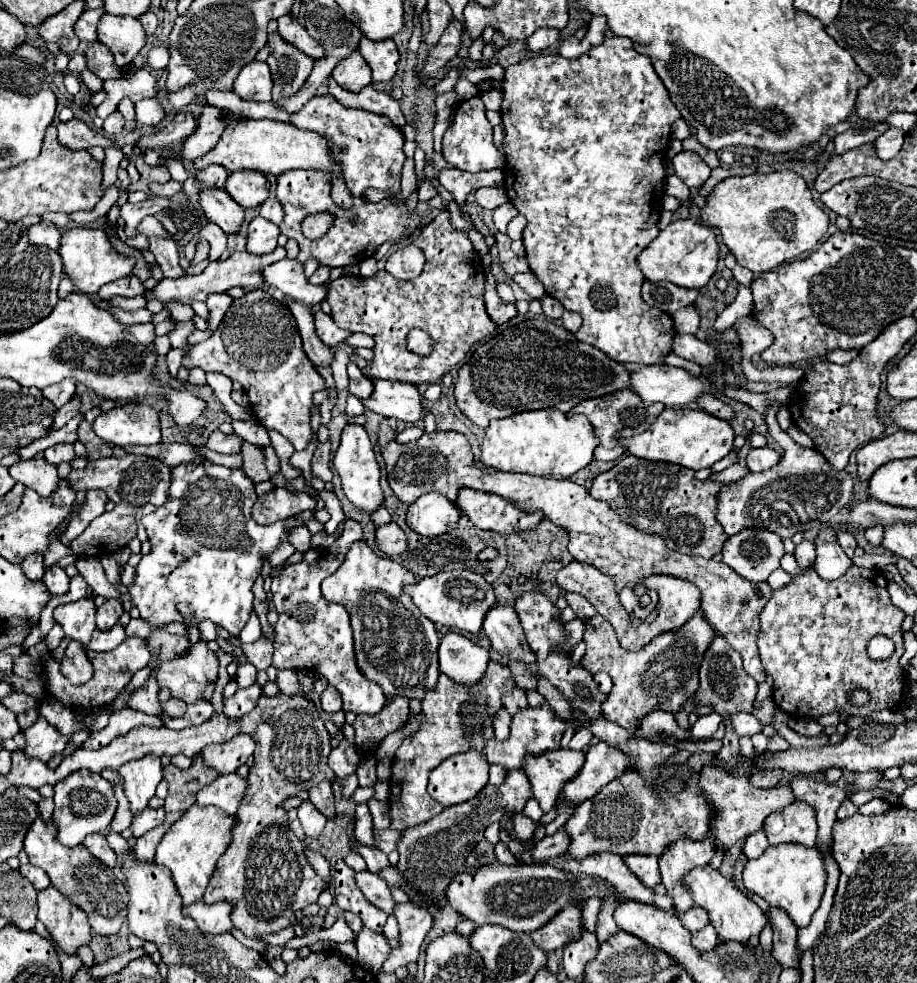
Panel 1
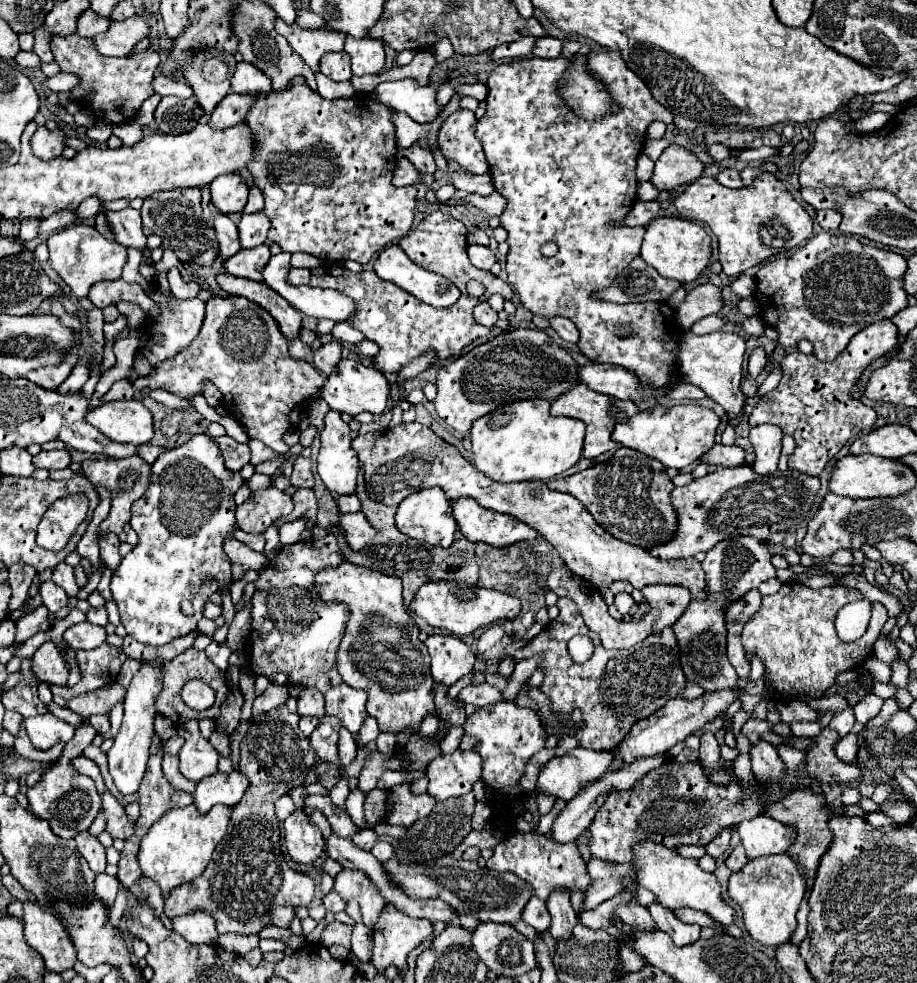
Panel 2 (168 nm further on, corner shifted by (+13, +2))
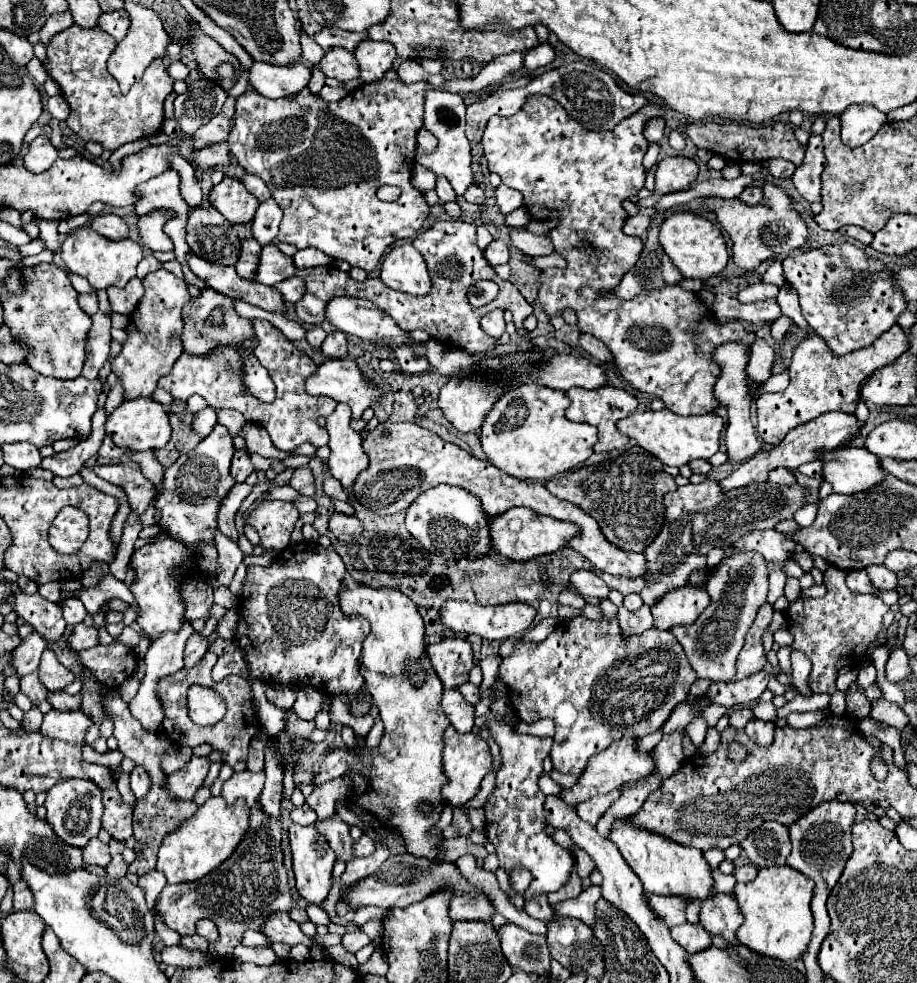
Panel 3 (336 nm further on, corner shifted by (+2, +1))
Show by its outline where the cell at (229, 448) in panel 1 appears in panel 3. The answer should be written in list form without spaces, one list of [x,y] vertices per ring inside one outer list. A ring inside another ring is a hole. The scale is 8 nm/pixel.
[[[237,449],[233,455],[233,465],[231,465],[231,475],[235,475],[237,483],[243,483],[251,473],[253,473],[253,463],[251,463],[251,453]]]

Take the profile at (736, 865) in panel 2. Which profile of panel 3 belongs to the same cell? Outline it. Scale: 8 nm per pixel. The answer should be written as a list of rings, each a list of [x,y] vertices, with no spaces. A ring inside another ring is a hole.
[[[741,865],[741,867],[735,867],[735,871],[733,871],[733,875],[735,875],[735,879],[737,879],[737,883],[747,883],[747,881],[751,881],[751,879],[755,879],[755,875],[757,875],[757,867],[755,865]]]

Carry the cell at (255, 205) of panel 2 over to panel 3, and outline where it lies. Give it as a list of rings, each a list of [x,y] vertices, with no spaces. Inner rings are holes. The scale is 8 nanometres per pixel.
[[[247,175],[247,177],[243,179],[243,183],[247,185],[247,189],[249,189],[259,201],[267,201],[267,199],[271,197],[271,191],[267,191],[267,185],[265,185],[259,177],[255,177],[255,175]]]

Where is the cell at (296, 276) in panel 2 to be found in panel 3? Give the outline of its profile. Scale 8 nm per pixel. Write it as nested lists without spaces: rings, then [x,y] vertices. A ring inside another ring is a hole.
[[[293,275],[291,279],[287,279],[287,281],[279,283],[279,285],[277,285],[277,289],[281,291],[281,295],[283,295],[283,299],[285,299],[285,301],[289,301],[289,303],[297,303],[297,301],[303,297],[305,283],[303,283],[303,279],[301,279],[301,277]]]

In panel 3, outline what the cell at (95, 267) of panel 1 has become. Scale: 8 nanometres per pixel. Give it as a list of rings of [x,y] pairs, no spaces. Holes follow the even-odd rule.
[[[85,225],[67,235],[67,239],[61,243],[61,257],[73,275],[85,277],[95,289],[107,289],[111,285],[125,287],[135,277],[137,263],[143,259],[143,247],[131,239],[111,241]]]

